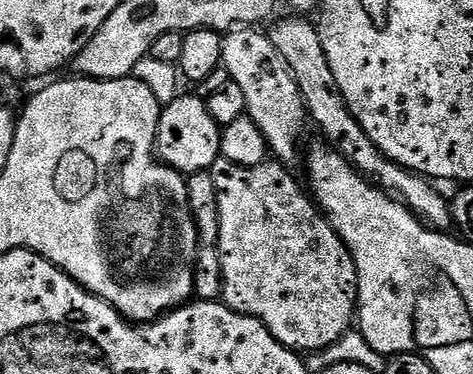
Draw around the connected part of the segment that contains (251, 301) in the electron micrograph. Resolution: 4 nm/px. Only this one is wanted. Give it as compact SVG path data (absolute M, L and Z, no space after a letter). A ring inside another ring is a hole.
M218 157L211 170L217 192L215 244L221 255L221 295L224 304L248 317L262 321L283 347L298 355L320 353L354 328L359 313L357 268L349 246L329 225L312 196L276 159L262 165L243 167Z

